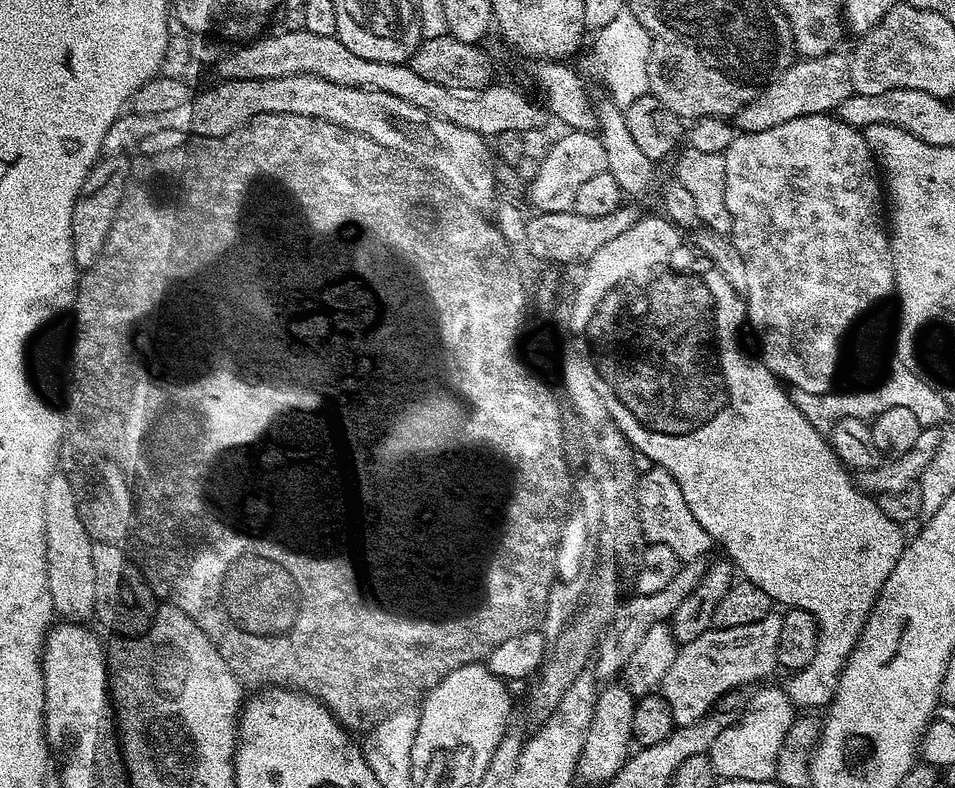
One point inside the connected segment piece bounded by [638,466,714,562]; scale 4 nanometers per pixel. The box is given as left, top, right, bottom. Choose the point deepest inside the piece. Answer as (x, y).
(666, 519)

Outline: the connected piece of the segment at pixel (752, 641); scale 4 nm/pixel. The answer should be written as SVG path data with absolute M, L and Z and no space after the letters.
M773 610L766 618L762 618L762 622L750 622L750 626L709 630L702 633L698 638L694 638L694 642L679 645L677 657L674 658L670 670L662 678L658 687L660 695L666 698L666 702L670 702L670 710L674 714L676 725L698 722L717 707L715 704L727 692L732 692L735 688L744 688L747 684L753 683L752 685L755 685L760 682L755 682L755 680L770 675L774 670L777 671L776 655L778 654L778 637L781 630L782 615L779 611Z

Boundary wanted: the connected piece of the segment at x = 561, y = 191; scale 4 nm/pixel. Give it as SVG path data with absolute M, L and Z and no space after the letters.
M568 130L563 134L565 136L558 137L557 140L549 146L548 153L543 154L538 176L534 178L530 184L530 200L532 204L533 202L536 203L536 208L540 211L540 214L573 211L578 190L581 189L590 178L608 170L606 146L601 142L599 135L597 135L595 131L576 132Z

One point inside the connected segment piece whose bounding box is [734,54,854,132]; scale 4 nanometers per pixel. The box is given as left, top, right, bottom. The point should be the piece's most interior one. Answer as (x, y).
(816, 84)

